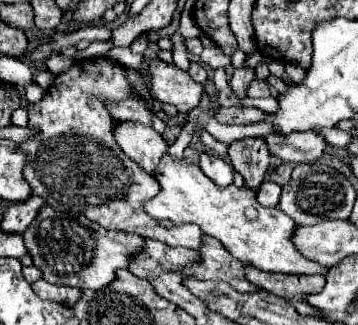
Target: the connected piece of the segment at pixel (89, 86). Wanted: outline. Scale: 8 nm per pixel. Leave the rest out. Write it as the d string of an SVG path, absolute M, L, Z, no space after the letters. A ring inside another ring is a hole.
M110 58L76 60L66 72L58 74L38 104L28 106L30 122L40 130L38 136L22 142L30 162L26 162L26 180L34 194L46 198L54 210L84 214L108 230L140 234L160 240L168 246L202 248L202 230L198 226L164 228L146 214L144 204L160 192L158 182L148 176L116 144L116 120L106 110L106 102L138 98L138 90L128 80L128 70Z

